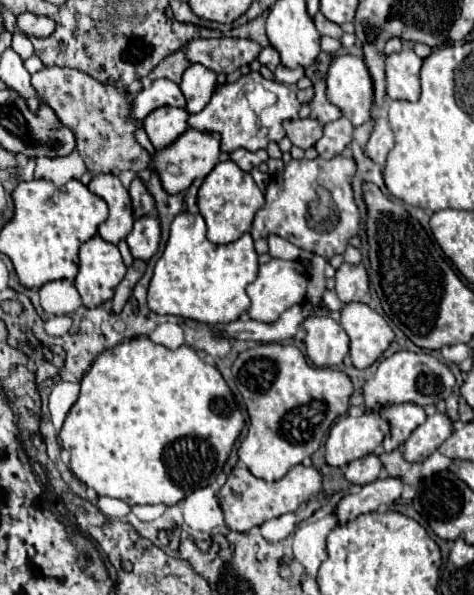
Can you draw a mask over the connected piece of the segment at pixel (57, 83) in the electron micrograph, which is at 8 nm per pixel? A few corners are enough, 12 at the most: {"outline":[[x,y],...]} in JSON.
{"outline":[[43,67],[41,99],[93,175],[149,167],[125,93]]}

